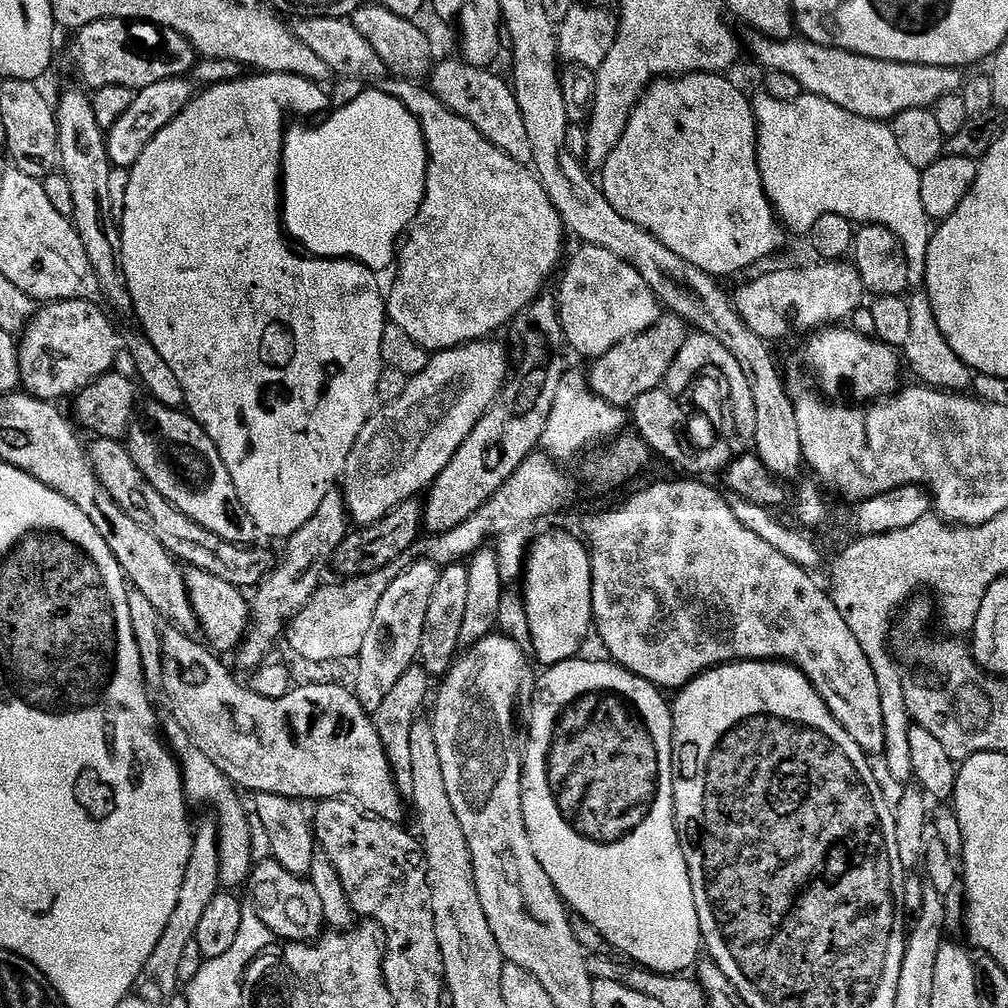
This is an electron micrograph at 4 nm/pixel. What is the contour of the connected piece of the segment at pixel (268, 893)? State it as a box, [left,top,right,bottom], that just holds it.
[250,858,326,942]

